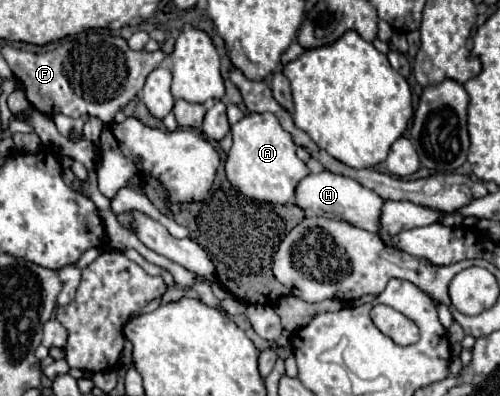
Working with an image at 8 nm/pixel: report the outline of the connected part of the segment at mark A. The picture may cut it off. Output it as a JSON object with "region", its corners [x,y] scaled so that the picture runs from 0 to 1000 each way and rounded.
{"region":[[[494,288],[474,313],[462,318],[466,369],[454,389],[450,434],[454,455],[474,470],[498,500],[514,500],[522,510],[554,510],[574,515],[594,465],[618,439],[618,424],[606,404],[594,399],[590,359],[578,333],[570,333],[550,288]]]}

